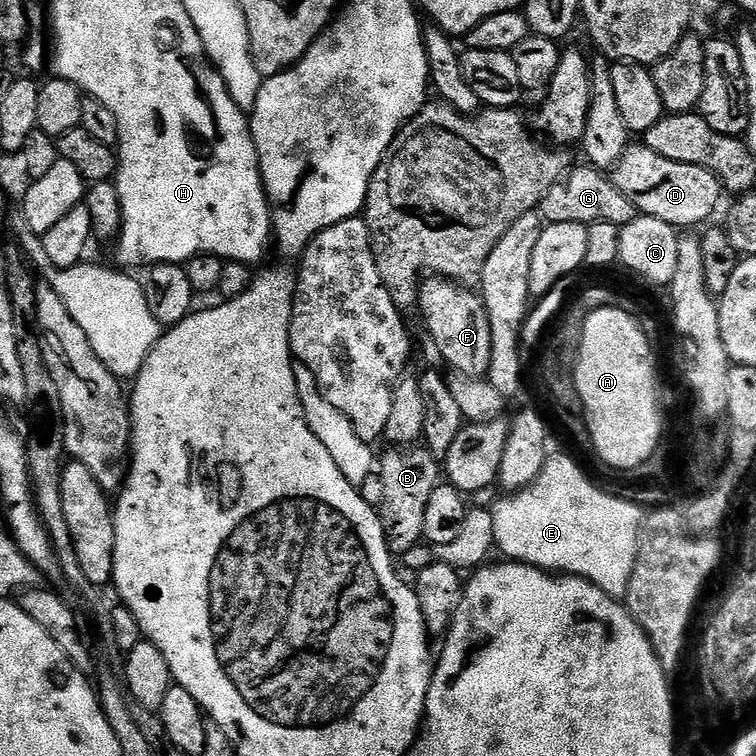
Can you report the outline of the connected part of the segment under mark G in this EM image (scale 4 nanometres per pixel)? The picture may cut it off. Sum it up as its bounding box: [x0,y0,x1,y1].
[538,167,638,229]

